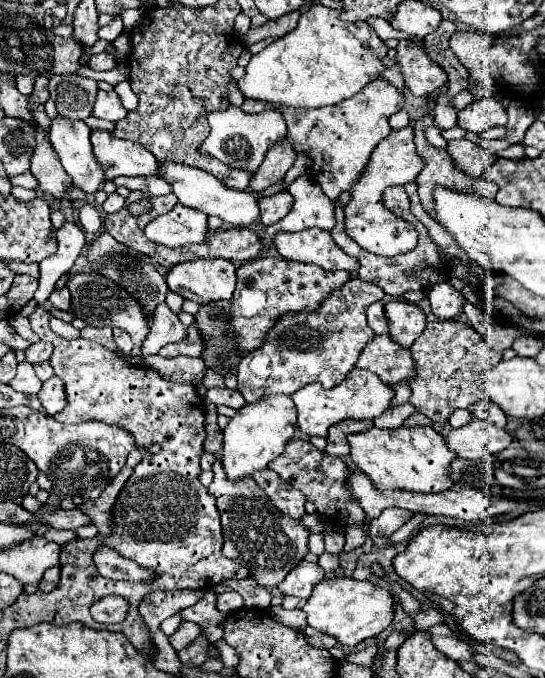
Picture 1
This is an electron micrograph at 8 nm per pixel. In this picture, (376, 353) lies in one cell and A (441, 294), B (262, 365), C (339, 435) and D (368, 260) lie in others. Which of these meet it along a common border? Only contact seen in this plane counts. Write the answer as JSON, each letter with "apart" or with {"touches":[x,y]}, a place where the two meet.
{"A":"apart","B":{"touches":[363,349]},"C":"apart","D":"apart"}

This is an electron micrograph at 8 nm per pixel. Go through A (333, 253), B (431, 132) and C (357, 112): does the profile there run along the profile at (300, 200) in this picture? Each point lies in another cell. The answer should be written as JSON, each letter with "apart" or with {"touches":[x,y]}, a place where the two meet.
{"A":{"touches":[299,231]},"B":"apart","C":{"touches":[321,188]}}

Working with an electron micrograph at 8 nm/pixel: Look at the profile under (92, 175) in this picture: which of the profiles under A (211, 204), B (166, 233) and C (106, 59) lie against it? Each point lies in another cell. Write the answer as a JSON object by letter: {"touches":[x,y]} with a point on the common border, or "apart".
{"A":"apart","B":"apart","C":"apart"}

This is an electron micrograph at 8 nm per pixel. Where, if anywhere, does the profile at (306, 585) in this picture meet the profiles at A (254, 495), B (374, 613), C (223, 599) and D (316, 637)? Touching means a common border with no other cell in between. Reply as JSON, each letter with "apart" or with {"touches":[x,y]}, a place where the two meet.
{"A":{"touches":[290,572]},"B":{"touches":[314,586]},"C":"apart","D":"apart"}

